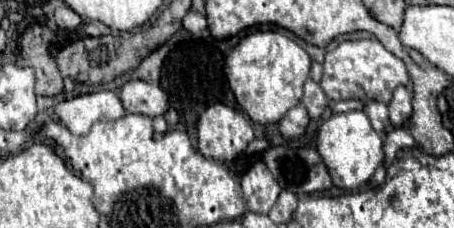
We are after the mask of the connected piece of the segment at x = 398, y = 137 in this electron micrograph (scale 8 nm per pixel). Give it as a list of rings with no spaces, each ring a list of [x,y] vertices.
[[[396,128],[392,132],[388,132],[386,142],[384,142],[384,152],[386,152],[386,164],[390,164],[396,156],[398,150],[402,150],[404,146],[414,146],[414,138],[410,134],[406,134],[404,128]]]

